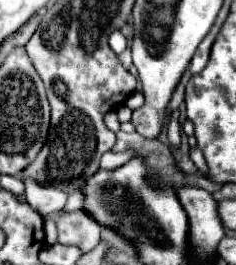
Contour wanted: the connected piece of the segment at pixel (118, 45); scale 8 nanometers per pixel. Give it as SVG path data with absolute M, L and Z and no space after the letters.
M115 30L115 32L109 34L109 46L111 46L117 54L121 54L121 52L125 50L125 46L127 46L127 40L125 40L125 36L123 36L119 30Z

